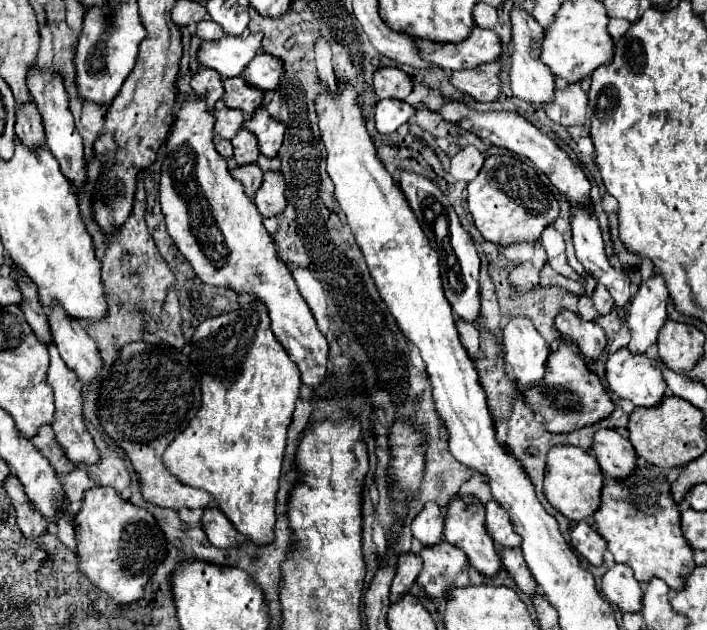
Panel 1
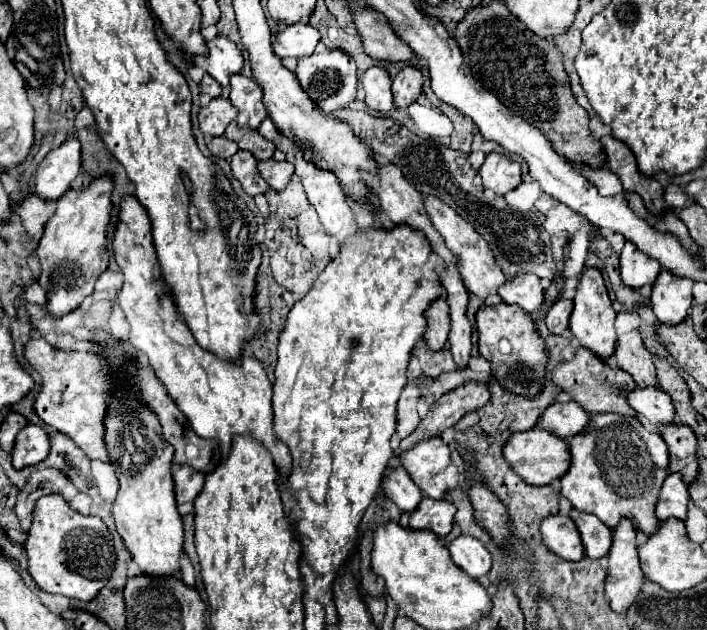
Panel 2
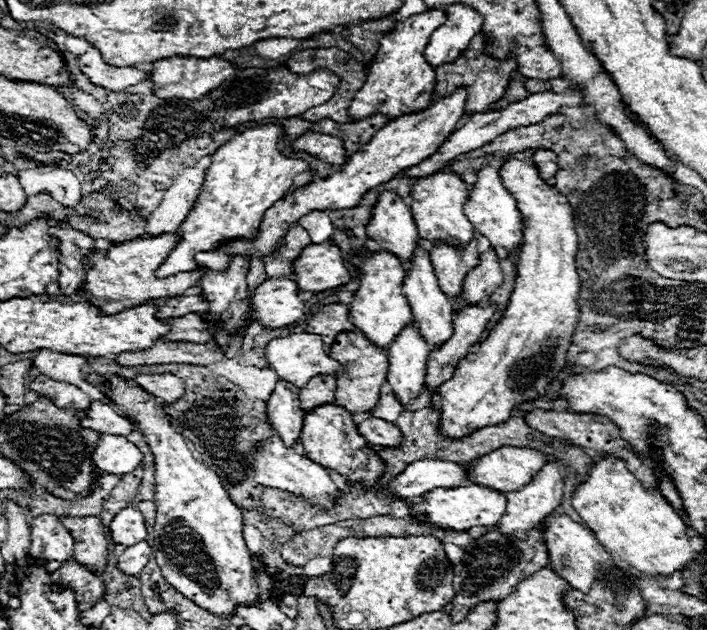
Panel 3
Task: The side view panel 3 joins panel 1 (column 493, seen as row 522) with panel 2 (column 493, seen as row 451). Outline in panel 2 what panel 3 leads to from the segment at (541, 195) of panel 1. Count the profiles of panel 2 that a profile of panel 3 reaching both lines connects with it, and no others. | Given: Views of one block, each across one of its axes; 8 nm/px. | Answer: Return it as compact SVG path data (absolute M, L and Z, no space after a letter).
M490 152L486 156L478 174L482 176L484 188L490 188L500 196L504 196L508 190L516 188L522 182L520 162L504 156L504 154L498 154L498 152Z

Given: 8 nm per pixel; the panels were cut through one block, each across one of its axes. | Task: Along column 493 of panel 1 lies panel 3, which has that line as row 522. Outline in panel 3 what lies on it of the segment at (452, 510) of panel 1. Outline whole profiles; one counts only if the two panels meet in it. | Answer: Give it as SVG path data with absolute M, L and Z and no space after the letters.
M548 514L548 518L544 518L540 528L544 534L544 542L548 546L548 558L550 558L552 570L580 592L590 590L590 584L594 582L594 576L596 576L596 566L600 562L608 562L608 564L614 562L612 556L598 544L596 536L592 536L588 528L580 526L566 514Z

